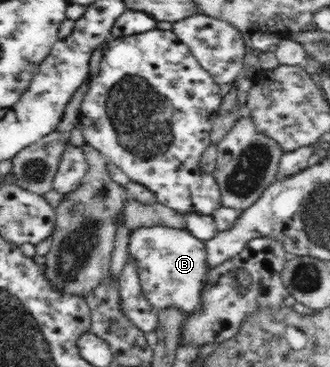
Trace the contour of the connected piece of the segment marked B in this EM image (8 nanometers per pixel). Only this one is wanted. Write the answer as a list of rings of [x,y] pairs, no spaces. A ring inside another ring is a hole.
[[[152,226],[132,229],[128,239],[128,259],[135,259],[138,277],[145,298],[151,306],[160,310],[164,307],[179,309],[185,317],[200,310],[203,303],[202,289],[207,283],[208,257],[204,241],[186,229]]]

